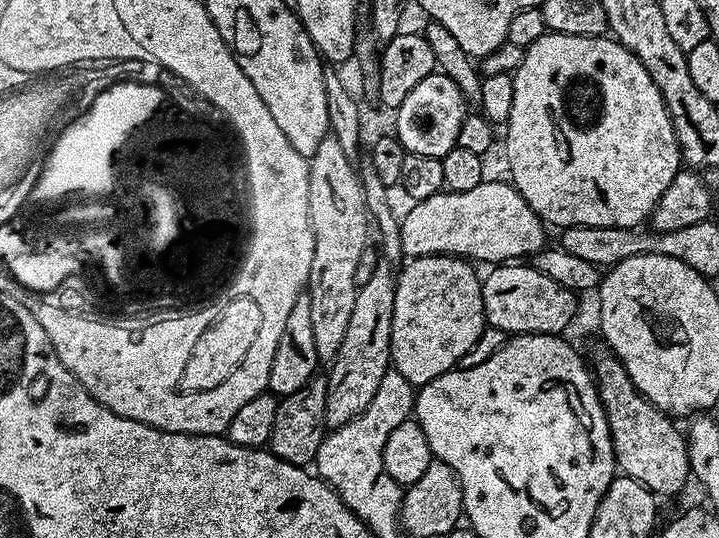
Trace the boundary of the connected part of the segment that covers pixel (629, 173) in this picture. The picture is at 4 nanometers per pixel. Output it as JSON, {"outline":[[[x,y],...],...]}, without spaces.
{"outline":[[[545,32],[538,42],[534,42],[523,53],[519,66],[512,76],[514,82],[514,106],[510,106],[510,118],[506,125],[508,137],[504,140],[504,148],[508,151],[508,168],[512,171],[511,183],[522,194],[522,198],[540,215],[545,225],[557,224],[561,230],[575,228],[631,228],[639,229],[640,224],[651,217],[656,204],[662,198],[666,186],[676,177],[682,168],[680,147],[674,134],[674,126],[666,106],[662,102],[662,94],[650,74],[646,74],[646,66],[638,62],[638,58],[630,50],[626,50],[615,38],[602,36],[575,36],[561,32]]]}

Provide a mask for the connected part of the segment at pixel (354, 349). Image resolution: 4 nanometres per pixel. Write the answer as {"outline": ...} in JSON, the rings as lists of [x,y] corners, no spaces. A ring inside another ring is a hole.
{"outline":[[[383,258],[379,259],[372,276],[357,289],[353,313],[350,314],[349,325],[346,326],[342,345],[336,351],[335,358],[330,362],[330,372],[326,374],[326,410],[325,425],[329,429],[340,428],[352,420],[370,404],[374,394],[378,392],[379,383],[391,367],[391,338],[393,322],[394,294],[396,293],[395,277],[392,266]]]}

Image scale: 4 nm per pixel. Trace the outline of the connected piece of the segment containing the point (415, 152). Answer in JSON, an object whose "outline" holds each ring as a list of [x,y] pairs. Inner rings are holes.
{"outline":[[[437,70],[431,76],[422,78],[406,102],[395,109],[396,128],[394,134],[402,142],[405,152],[413,156],[444,156],[451,148],[456,147],[458,130],[462,130],[462,122],[466,115],[466,107],[462,90],[454,84],[450,77]]]}

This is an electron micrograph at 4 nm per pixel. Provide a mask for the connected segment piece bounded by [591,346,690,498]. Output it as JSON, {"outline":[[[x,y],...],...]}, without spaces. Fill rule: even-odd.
{"outline":[[[600,346],[592,356],[594,379],[608,415],[612,431],[612,445],[616,455],[616,467],[621,473],[634,478],[642,486],[655,492],[657,497],[672,496],[680,492],[690,481],[688,446],[683,431],[675,428],[673,417],[659,412],[647,398],[630,382],[630,374],[611,350]],[[593,360],[593,361],[592,361]],[[596,363],[596,368],[595,364]]]}

